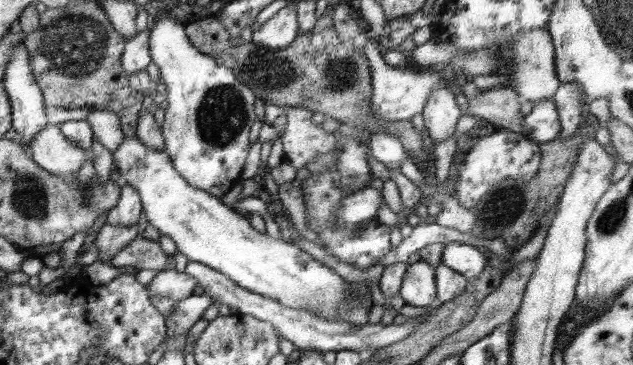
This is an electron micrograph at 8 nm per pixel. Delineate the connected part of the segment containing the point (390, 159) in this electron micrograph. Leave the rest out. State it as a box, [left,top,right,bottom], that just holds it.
[370,132,407,171]

